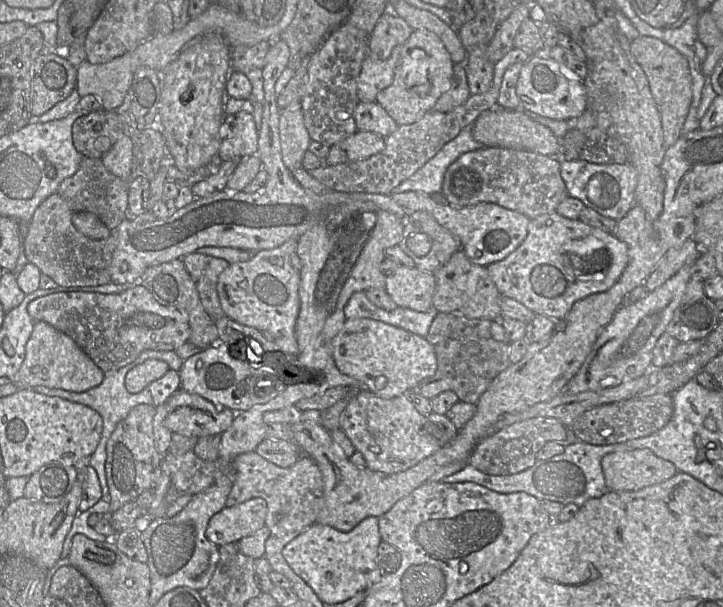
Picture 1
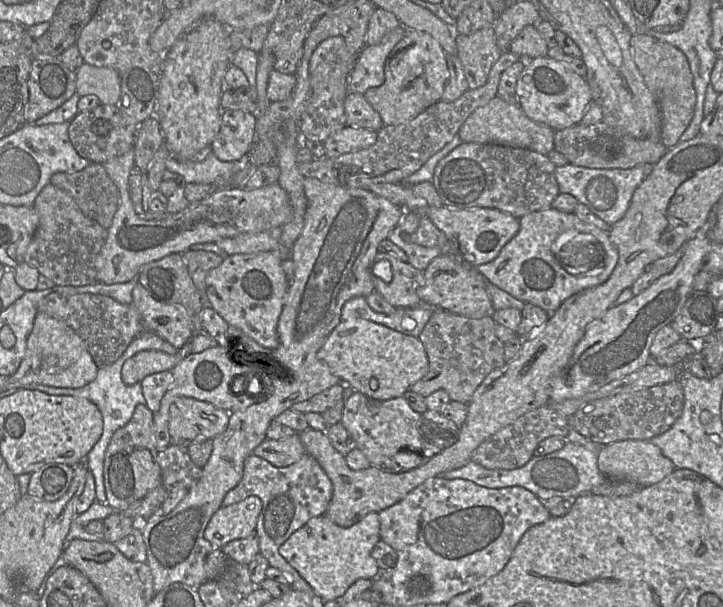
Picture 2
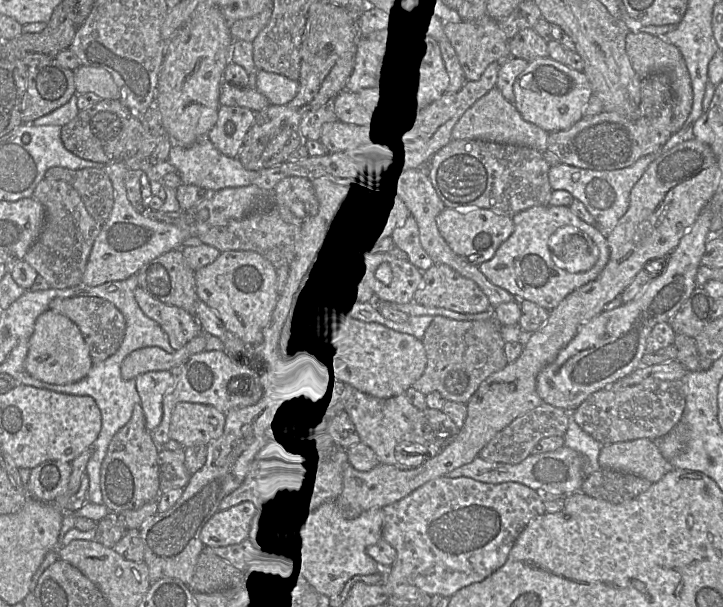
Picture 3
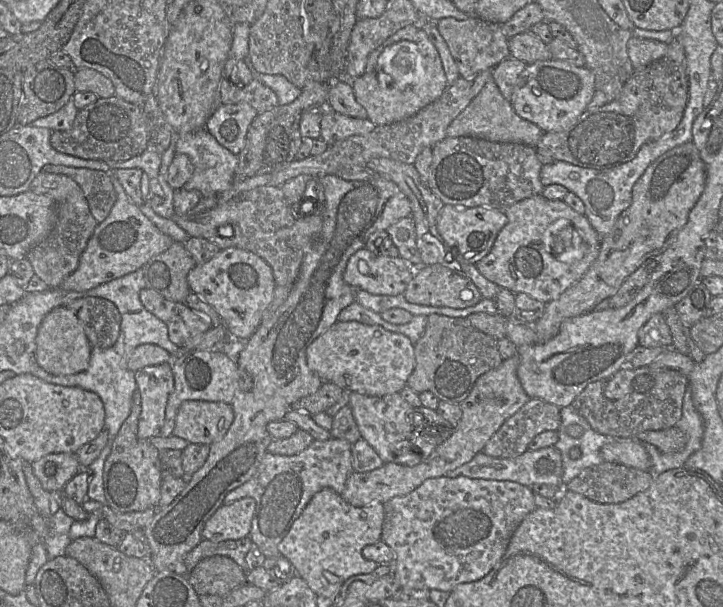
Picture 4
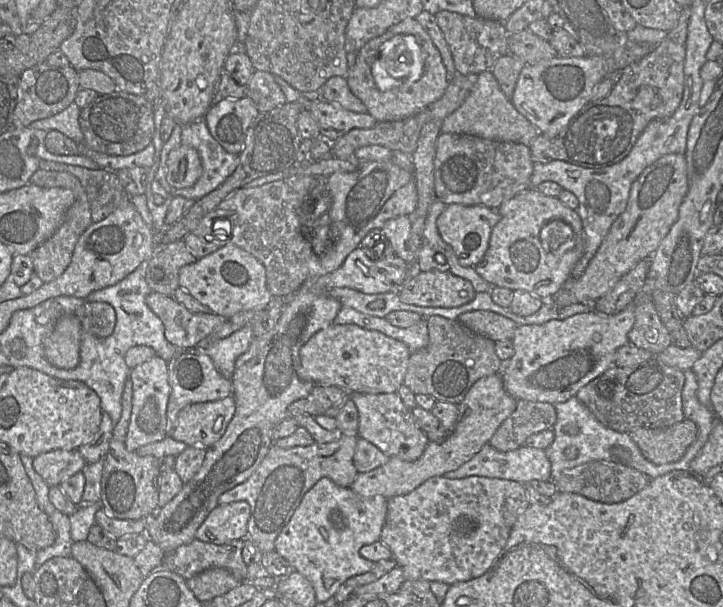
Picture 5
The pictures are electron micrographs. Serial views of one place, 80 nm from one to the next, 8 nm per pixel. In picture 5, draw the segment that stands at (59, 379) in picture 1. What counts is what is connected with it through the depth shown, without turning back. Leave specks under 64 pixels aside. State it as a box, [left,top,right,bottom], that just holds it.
[44,314,80,369]

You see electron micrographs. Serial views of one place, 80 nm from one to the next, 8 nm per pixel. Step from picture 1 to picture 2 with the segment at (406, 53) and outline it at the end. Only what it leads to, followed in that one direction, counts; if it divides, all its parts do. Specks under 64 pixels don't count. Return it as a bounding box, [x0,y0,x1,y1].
[363,29,449,126]

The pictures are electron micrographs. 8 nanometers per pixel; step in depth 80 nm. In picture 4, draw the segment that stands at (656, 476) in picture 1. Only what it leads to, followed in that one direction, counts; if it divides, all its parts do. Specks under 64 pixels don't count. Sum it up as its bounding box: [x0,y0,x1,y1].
[601,439,651,471]

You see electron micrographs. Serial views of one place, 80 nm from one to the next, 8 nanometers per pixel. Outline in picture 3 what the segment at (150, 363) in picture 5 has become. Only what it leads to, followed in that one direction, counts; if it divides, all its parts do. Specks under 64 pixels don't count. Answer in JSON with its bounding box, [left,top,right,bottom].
[135,371,174,432]

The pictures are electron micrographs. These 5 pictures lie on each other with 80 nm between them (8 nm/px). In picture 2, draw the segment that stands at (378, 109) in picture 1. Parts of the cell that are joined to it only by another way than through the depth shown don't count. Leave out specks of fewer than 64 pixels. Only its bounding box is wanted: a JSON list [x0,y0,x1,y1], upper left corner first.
[344,92,384,130]

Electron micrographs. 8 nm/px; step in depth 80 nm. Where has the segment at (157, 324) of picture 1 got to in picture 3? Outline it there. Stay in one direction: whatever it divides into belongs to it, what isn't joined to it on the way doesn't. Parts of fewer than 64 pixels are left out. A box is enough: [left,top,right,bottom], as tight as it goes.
[49,287,202,364]

